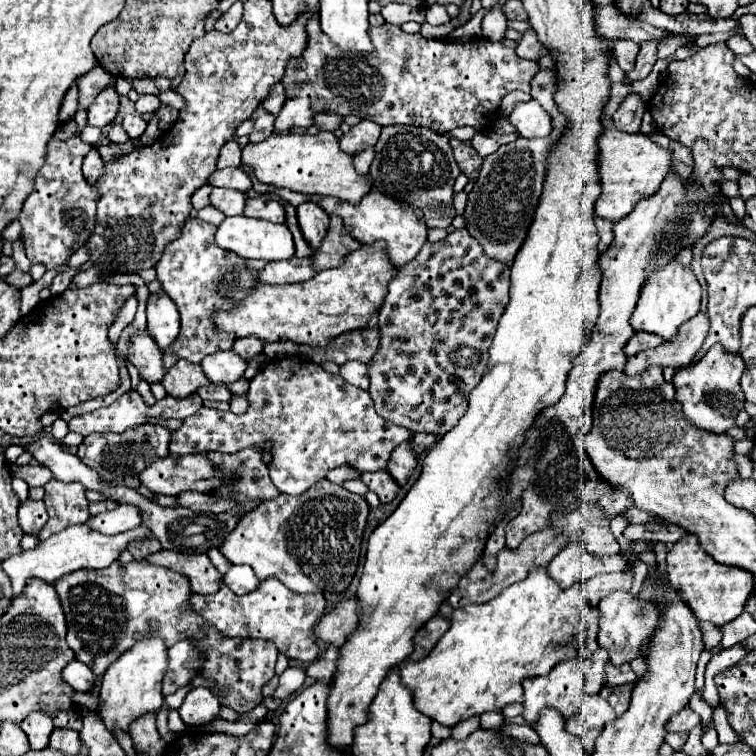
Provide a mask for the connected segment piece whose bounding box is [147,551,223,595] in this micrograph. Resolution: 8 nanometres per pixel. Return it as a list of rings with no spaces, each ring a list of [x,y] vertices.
[[[159,551],[155,555],[149,555],[147,561],[153,565],[161,565],[161,567],[179,571],[185,577],[189,577],[193,593],[211,595],[221,589],[223,575],[215,569],[215,565],[209,561],[209,557],[205,553],[187,555],[187,553],[175,553],[175,551]]]

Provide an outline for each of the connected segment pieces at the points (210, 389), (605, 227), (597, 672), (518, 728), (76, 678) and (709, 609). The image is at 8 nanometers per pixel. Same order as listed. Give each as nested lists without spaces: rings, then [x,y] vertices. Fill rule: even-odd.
[[[207,385],[207,387],[201,387],[197,393],[201,399],[211,399],[211,401],[229,401],[231,399],[231,391],[227,385]]]
[[[595,219],[595,225],[597,225],[599,237],[601,237],[599,253],[603,253],[611,245],[611,241],[613,241],[613,223],[607,221],[607,219]]]
[[[601,647],[587,655],[583,661],[583,673],[585,673],[585,693],[599,693],[605,687],[605,665],[607,665],[607,651]]]
[[[501,725],[501,729],[503,729],[505,735],[513,737],[513,739],[521,739],[521,741],[529,741],[529,743],[539,743],[539,737],[527,725]]]
[[[73,659],[65,669],[63,669],[63,679],[77,691],[89,691],[95,687],[95,675],[93,671],[85,665]]]
[[[685,535],[669,547],[667,575],[671,585],[679,591],[679,597],[687,607],[691,607],[693,615],[699,621],[711,621],[719,627],[743,613],[745,601],[753,591],[751,575],[747,575],[747,571],[739,571],[737,567],[719,567],[719,563],[715,563],[715,559],[701,549],[699,537],[695,535]]]

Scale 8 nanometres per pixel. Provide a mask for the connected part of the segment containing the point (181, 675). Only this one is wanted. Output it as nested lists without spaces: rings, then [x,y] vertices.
[[[179,641],[169,649],[169,665],[163,675],[163,695],[175,693],[201,671],[203,655],[193,641]]]

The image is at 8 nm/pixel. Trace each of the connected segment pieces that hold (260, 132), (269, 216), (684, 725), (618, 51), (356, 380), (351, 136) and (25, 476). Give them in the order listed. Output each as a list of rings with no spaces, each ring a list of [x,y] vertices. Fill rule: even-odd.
[[[263,113],[261,117],[257,117],[253,133],[249,135],[249,141],[261,141],[261,139],[269,137],[275,129],[273,123],[275,123],[275,115],[271,115],[271,113]]]
[[[259,195],[255,199],[247,199],[243,215],[265,219],[271,223],[285,223],[285,209],[283,205],[271,195]]]
[[[683,709],[667,721],[665,731],[669,731],[669,733],[673,733],[673,731],[691,731],[697,725],[699,725],[699,715],[691,709]]]
[[[617,41],[613,47],[613,55],[615,61],[619,63],[619,67],[623,71],[631,71],[631,67],[635,65],[635,57],[639,53],[639,45],[633,41]]]
[[[349,361],[349,363],[341,365],[339,375],[341,375],[347,383],[351,383],[351,385],[355,385],[355,387],[359,387],[359,389],[369,389],[369,373],[367,373],[367,365],[365,365],[365,363]]]
[[[365,119],[359,125],[351,127],[349,133],[343,133],[341,139],[339,139],[339,145],[347,155],[355,157],[357,153],[361,153],[361,151],[365,151],[365,149],[369,149],[377,143],[379,131],[381,131],[379,125]]]
[[[11,465],[11,473],[17,477],[21,477],[29,487],[43,487],[43,483],[49,483],[53,479],[53,473],[43,467],[43,465],[23,465],[23,467],[17,467],[17,465]]]

